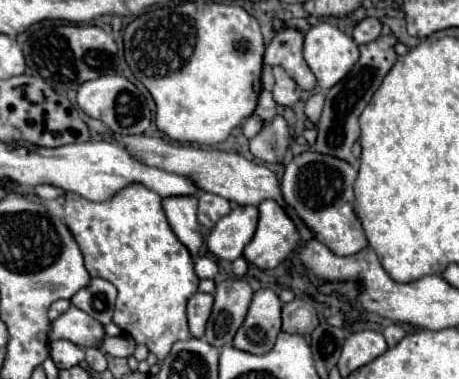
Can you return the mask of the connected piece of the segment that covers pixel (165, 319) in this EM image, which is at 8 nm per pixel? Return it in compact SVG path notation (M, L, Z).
M129 184L105 202L91 202L73 192L67 192L65 224L69 226L83 252L89 274L95 278L105 278L117 288L119 294L113 322L123 332L127 332L137 344L145 344L149 352L153 352L159 358L159 362L163 362L163 358L169 354L173 342L191 338L185 304L187 298L193 292L197 292L199 276L195 274L195 264L189 250L179 242L179 238L167 224L165 212L161 208L161 196L157 192L145 188L143 184Z

